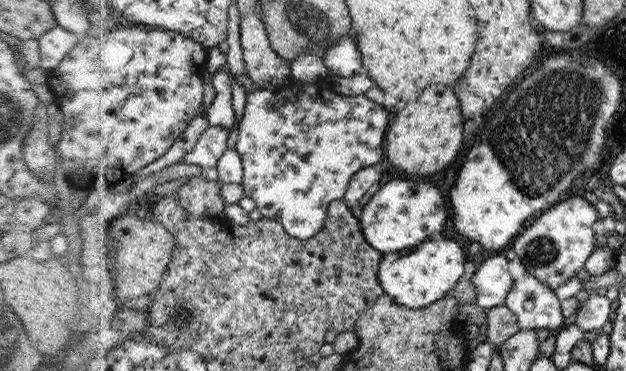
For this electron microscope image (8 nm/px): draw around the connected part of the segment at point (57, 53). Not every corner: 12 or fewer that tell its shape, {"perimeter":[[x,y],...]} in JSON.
{"perimeter":[[57,24],[40,36],[40,66],[55,70],[78,36]]}

